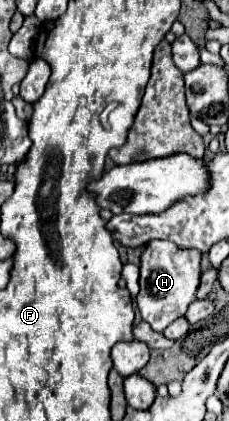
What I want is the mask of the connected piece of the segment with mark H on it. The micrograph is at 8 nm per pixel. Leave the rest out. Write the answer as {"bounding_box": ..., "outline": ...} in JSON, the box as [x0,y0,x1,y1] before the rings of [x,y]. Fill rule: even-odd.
{"bounding_box":[136,239,200,331],"outline":[[[154,239],[144,245],[140,255],[140,293],[136,297],[142,319],[154,329],[164,331],[174,319],[182,317],[192,301],[196,301],[196,289],[200,285],[200,261],[198,249],[182,249],[174,243]]]}

